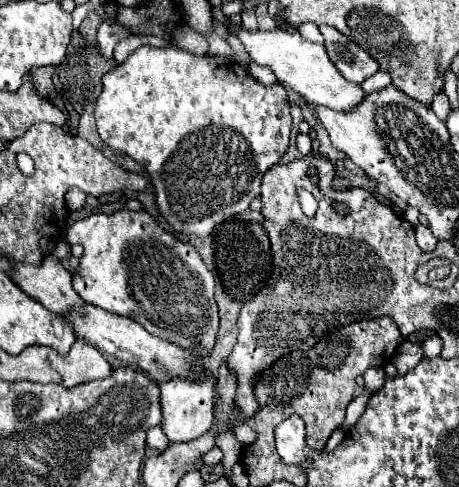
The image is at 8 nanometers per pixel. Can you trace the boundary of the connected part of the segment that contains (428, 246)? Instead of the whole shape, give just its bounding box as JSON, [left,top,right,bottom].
[416,224,438,252]

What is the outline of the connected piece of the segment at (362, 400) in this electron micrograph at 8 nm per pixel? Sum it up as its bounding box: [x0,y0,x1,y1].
[342,388,372,430]

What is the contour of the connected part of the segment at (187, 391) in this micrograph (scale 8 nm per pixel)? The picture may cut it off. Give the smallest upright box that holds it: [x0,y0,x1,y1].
[160,368,214,442]

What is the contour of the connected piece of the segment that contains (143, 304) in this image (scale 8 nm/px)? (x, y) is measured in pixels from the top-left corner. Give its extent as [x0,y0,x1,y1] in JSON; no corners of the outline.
[66,210,218,350]

